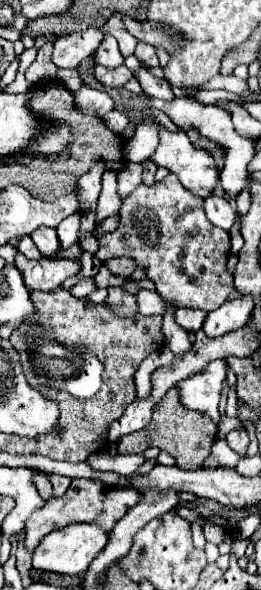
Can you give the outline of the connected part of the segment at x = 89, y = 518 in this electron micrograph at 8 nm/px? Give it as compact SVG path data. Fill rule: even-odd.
M77 478L77 480L71 482L71 486L69 486L63 496L51 498L51 500L45 502L43 508L35 510L35 512L33 512L33 522L29 522L29 518L27 518L25 528L23 528L23 530L25 530L25 540L23 540L23 544L25 544L25 548L27 548L29 552L33 552L45 534L49 534L49 532L53 532L53 530L61 530L61 528L65 528L65 526L69 526L69 524L73 524L73 522L79 522L79 520L99 524L99 526L103 526L103 530L111 532L113 526L125 516L125 512L127 512L133 504L137 504L137 498L141 498L141 494L139 494L137 490L133 490L133 488L121 490L121 488L105 486L105 484L99 482L99 480Z

